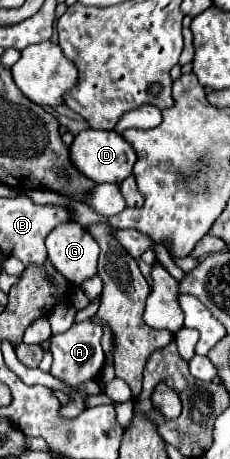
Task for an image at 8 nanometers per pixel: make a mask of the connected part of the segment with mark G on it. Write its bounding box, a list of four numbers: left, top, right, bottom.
[46,221,100,285]

